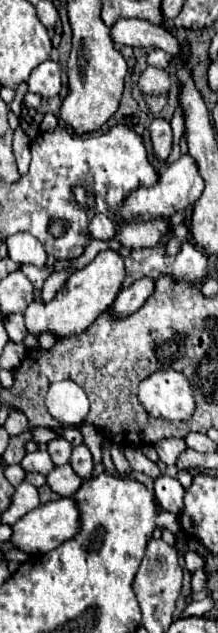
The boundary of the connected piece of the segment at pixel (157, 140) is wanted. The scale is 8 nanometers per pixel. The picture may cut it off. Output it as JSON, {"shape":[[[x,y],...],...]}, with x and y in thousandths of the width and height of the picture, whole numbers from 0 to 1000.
{"shape":[[[720,185],[720,188],[702,188],[683,207],[693,207],[693,223],[702,223],[702,235],[711,235],[720,251],[757,254],[784,242],[784,223],[794,223],[784,197],[757,188]]]}

